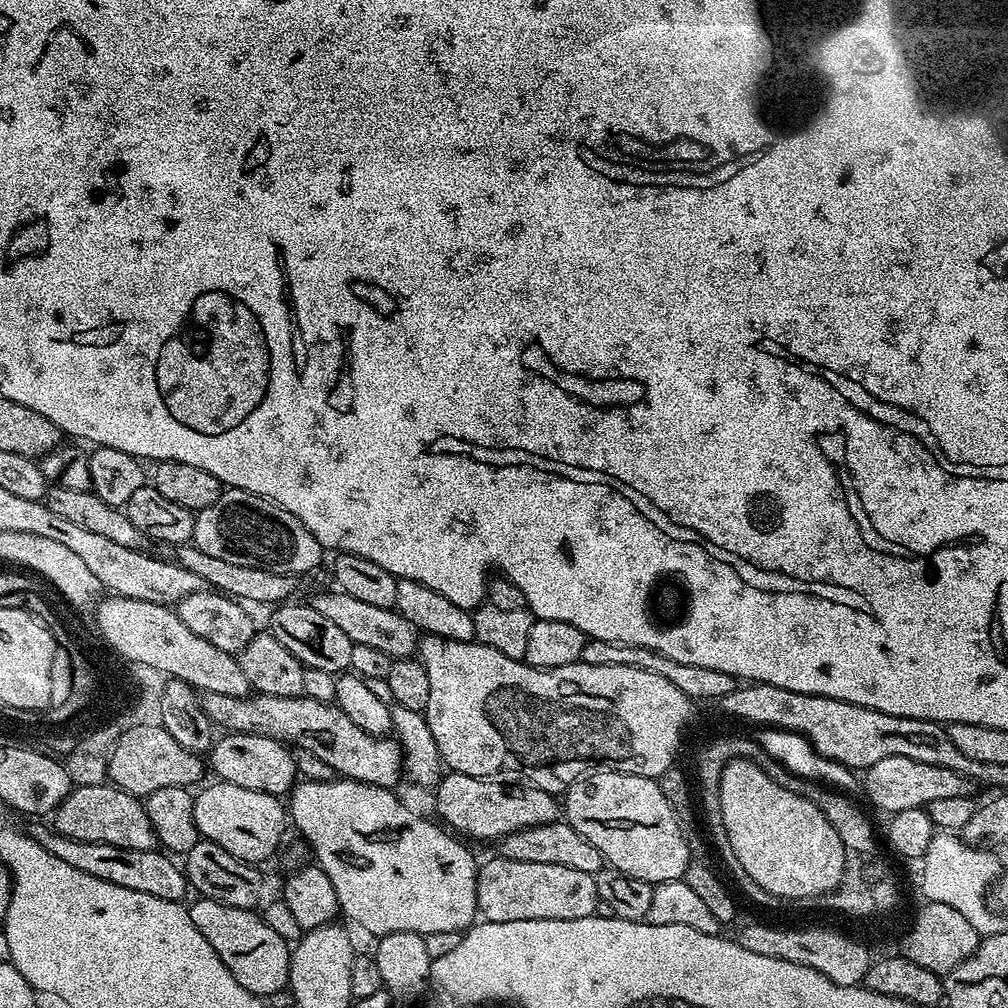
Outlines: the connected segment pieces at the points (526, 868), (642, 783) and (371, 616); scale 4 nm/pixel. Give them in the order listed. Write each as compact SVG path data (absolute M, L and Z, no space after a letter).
M494 856L477 869L476 904L484 920L512 922L577 920L595 915L600 903L593 873L542 862L510 862Z
M602 771L581 776L563 793L562 816L586 842L598 846L611 867L642 878L647 884L681 879L688 869L689 837L676 821L659 783L651 776Z
M333 590L320 592L310 600L314 610L322 614L329 622L336 623L350 638L352 645L374 646L374 650L382 650L382 654L392 657L393 660L407 660L415 657L418 652L418 633L416 627L395 608L383 608L362 602L358 598L350 598L350 594Z

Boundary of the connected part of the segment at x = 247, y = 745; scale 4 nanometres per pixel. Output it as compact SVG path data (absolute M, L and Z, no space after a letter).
M234 732L224 734L213 743L210 749L210 757L212 756L212 764L210 760L210 768L217 772L219 779L225 784L233 784L234 786L242 786L242 790L258 790L262 794L270 794L271 796L287 797L291 793L294 785L298 780L298 773L294 758L291 757L292 749L282 740L275 740L269 736L259 736L258 734L242 734Z

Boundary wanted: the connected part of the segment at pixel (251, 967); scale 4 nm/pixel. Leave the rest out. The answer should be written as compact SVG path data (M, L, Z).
M196 898L193 904L187 905L190 919L194 926L214 946L214 954L226 962L230 974L238 978L239 984L246 986L256 996L271 998L275 992L284 992L288 987L290 946L270 926L266 926L263 915L251 908L235 908L222 902Z

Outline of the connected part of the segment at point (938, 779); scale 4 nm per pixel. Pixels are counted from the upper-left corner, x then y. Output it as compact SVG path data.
M882 758L882 762L874 762L874 766L863 773L862 788L865 793L868 791L874 807L891 814L898 810L924 808L938 798L969 795L974 785L962 774L946 770L946 766L930 766L926 762L914 762L914 758Z

